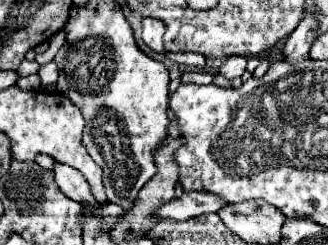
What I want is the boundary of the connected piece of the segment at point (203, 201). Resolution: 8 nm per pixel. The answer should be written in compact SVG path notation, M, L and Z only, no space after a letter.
M205 190L183 194L181 198L175 198L161 206L155 214L159 218L175 218L175 220L187 220L201 214L217 214L227 202L223 198L215 198L215 194L207 194Z

